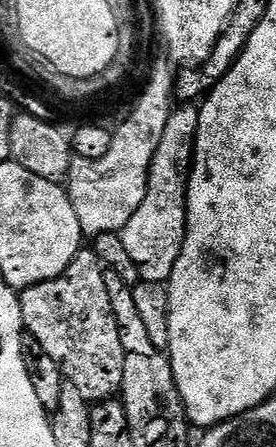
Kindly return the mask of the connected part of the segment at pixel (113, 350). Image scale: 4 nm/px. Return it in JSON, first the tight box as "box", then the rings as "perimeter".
{"box":[19,248,126,404],"perimeter":[[[83,248],[78,251],[77,257],[60,277],[32,285],[19,295],[22,325],[25,331],[39,340],[44,352],[57,363],[63,379],[79,389],[80,396],[91,404],[109,401],[121,391],[126,355],[120,341],[119,325],[116,324],[115,313],[112,312],[105,271],[102,261],[94,250]]]}

